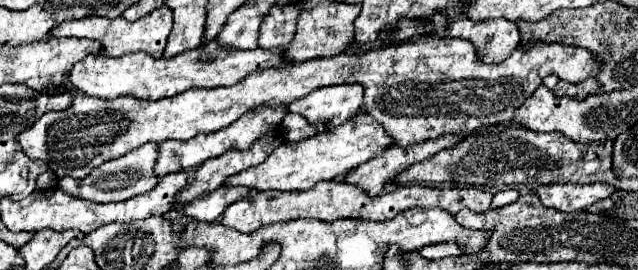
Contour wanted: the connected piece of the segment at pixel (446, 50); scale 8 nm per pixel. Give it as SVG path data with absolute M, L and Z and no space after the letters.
M422 37L418 41L408 41L402 45L390 45L376 51L368 51L362 55L352 53L340 53L328 59L310 59L308 63L292 63L290 69L264 69L264 71L252 71L246 75L240 83L232 87L216 87L216 89L188 89L172 99L160 99L160 101L146 101L136 99L132 95L122 95L112 101L100 99L100 97L88 97L88 95L76 95L72 99L72 105L64 111L50 111L44 113L30 129L20 133L16 141L20 143L22 151L30 159L46 161L48 171L52 171L56 177L72 177L72 179L84 179L88 173L110 161L116 159L132 149L138 149L144 143L162 143L168 139L188 141L196 137L198 133L212 133L228 127L236 119L240 119L244 113L258 109L258 107L288 107L292 101L306 97L318 87L330 87L330 85L344 85L344 83L360 83L364 87L364 103L360 107L362 113L372 115L384 131L388 131L388 137L392 141L406 149L408 145L416 145L428 139L438 139L442 135L462 135L472 133L482 125L490 123L506 123L512 121L512 113L540 87L542 79L550 73L558 75L562 81L568 83L580 83L588 79L590 75L596 75L600 65L590 55L590 51L582 47L570 47L570 45L546 45L536 43L536 47L524 51L516 49L504 63L488 65L480 63L476 59L476 49L466 39L456 37Z

